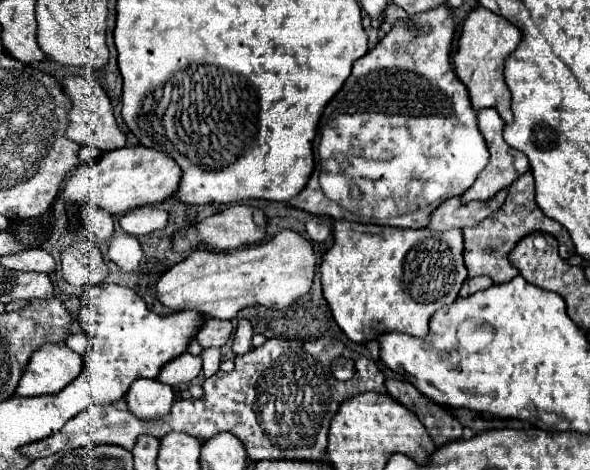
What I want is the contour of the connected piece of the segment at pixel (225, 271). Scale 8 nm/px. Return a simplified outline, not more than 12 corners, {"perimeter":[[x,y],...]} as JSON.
{"perimeter":[[291,229],[165,271],[171,311],[233,319],[311,289],[315,245]]}

